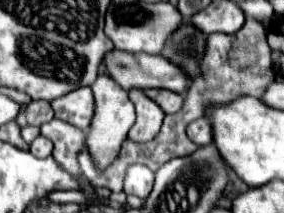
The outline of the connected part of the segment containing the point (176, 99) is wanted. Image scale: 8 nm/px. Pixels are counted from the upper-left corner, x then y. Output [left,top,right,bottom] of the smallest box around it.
[147,90,183,114]

